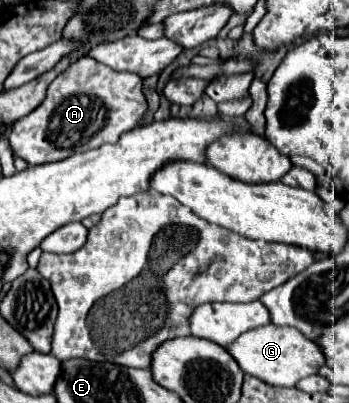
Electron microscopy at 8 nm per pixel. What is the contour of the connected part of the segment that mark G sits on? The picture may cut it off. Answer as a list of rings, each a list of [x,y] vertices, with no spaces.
[[[269,324],[265,328],[249,330],[249,334],[241,334],[241,338],[237,338],[237,342],[233,342],[227,350],[245,374],[251,374],[271,386],[297,386],[301,378],[317,374],[317,370],[325,364],[321,346],[303,336],[297,328],[289,326]]]

